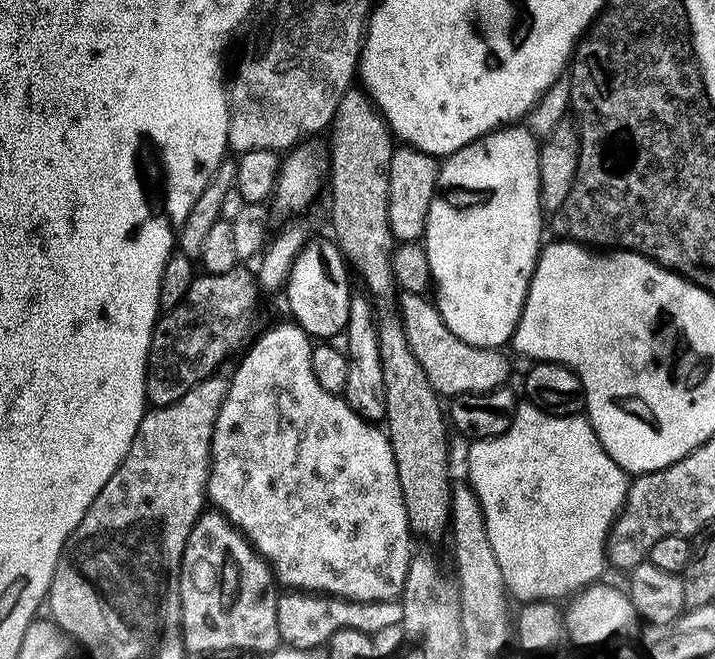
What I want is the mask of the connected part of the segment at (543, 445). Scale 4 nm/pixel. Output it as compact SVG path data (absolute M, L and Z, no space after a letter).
M531 402L517 403L512 413L512 425L509 426L501 436L491 436L488 440L473 440L467 445L468 448L468 480L476 500L480 504L480 513L484 515L484 525L486 534L490 538L490 546L494 546L494 554L503 558L502 563L505 569L518 570L528 560L531 564L541 564L546 573L546 597L559 598L569 594L575 594L588 587L589 584L597 583L600 576L608 568L608 558L606 555L606 543L608 531L612 528L613 521L620 512L620 507L624 504L624 499L628 493L630 483L629 473L618 467L606 454L606 450L600 444L596 432L592 429L592 423L583 415L575 416L549 416L548 413L537 408Z

